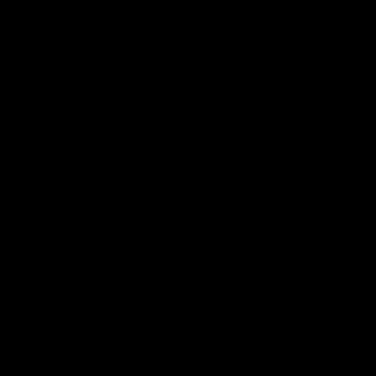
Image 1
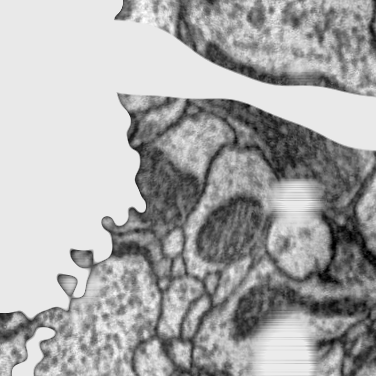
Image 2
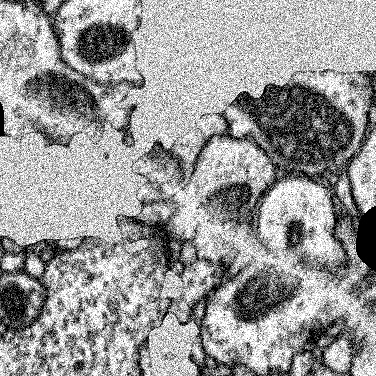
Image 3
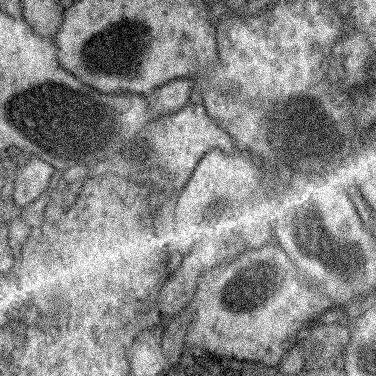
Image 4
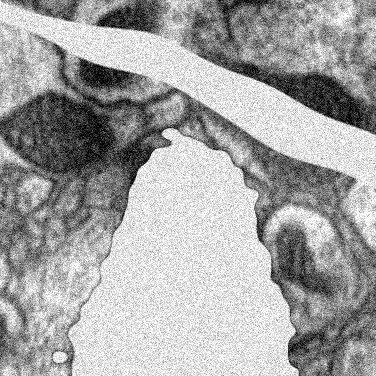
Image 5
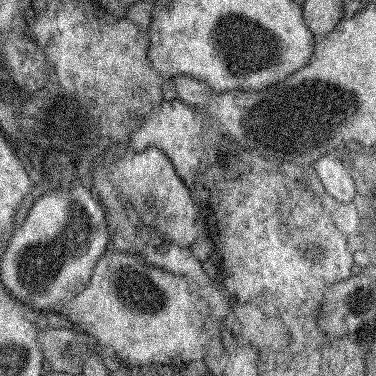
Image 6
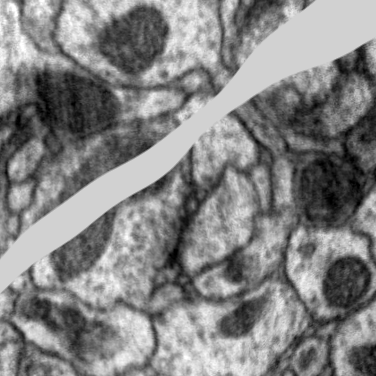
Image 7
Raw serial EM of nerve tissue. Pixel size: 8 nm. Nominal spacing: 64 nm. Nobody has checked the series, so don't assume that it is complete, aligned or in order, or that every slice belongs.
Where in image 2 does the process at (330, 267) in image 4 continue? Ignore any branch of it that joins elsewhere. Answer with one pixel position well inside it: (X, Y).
(300, 243)

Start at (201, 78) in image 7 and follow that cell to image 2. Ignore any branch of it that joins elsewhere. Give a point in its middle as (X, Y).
(158, 120)

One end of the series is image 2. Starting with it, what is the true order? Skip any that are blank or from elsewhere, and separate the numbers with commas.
2, 3, 5, 4, 6, 7

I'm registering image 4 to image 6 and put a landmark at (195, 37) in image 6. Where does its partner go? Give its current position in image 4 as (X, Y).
(171, 41)

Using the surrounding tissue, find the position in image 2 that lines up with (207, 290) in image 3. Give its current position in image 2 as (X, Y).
(195, 304)

